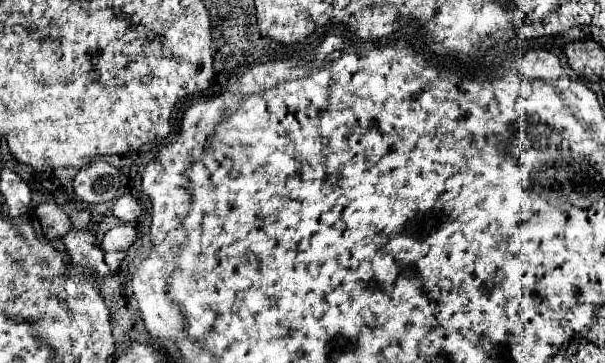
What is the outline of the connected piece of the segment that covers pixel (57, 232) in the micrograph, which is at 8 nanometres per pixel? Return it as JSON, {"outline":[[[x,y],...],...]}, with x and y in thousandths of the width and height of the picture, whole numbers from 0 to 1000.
{"outline":[[[66,559],[60,565],[60,598],[69,620],[69,636],[79,658],[99,658],[116,636],[112,592],[89,559]]]}

